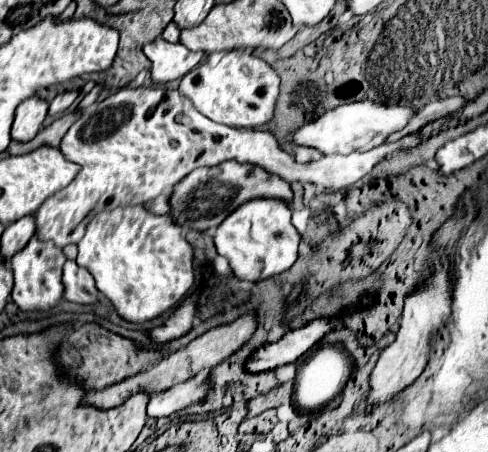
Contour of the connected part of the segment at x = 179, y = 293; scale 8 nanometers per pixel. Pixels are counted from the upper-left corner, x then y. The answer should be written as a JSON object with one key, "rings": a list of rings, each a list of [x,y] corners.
{"rings":[[[140,205],[98,213],[88,223],[86,235],[78,243],[76,263],[92,273],[96,287],[112,301],[112,305],[124,319],[134,323],[150,321],[176,307],[196,285],[192,269],[192,247],[186,243],[184,231],[176,229],[176,225],[172,225],[172,219],[168,219],[166,215],[148,213]]]}

